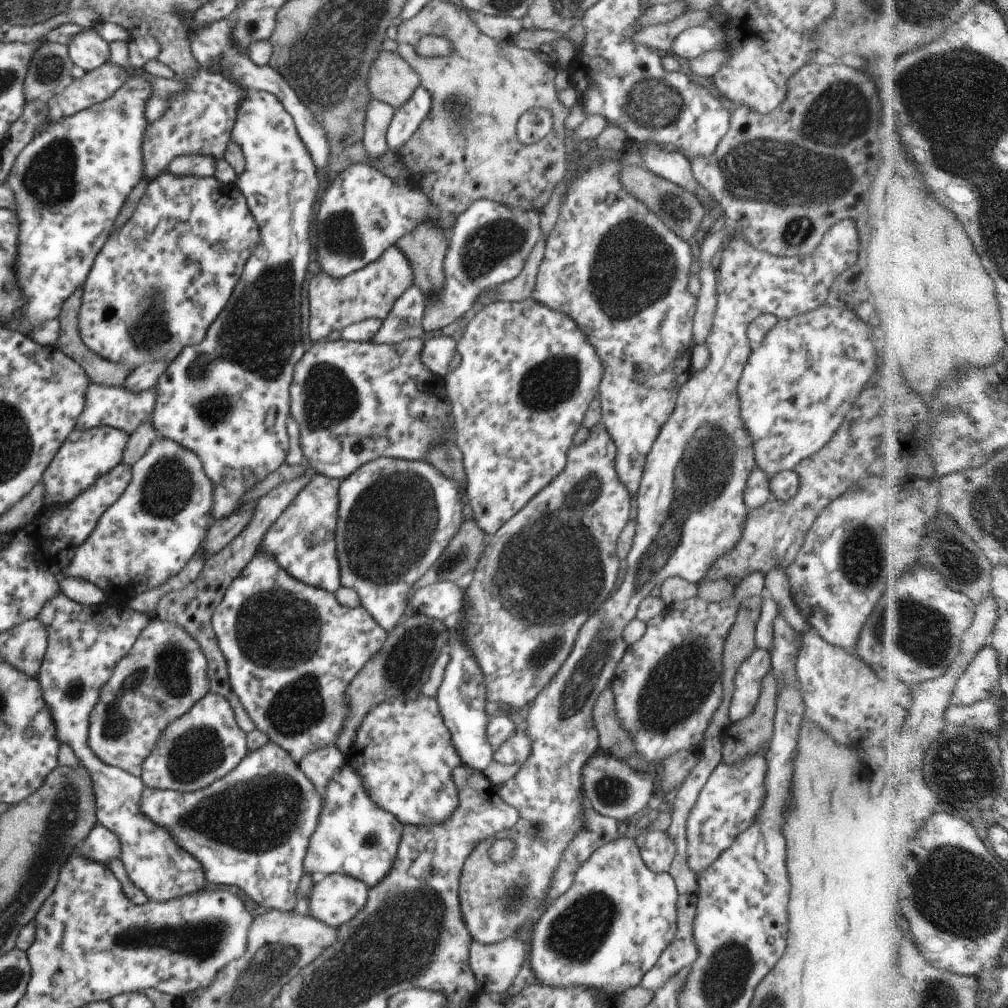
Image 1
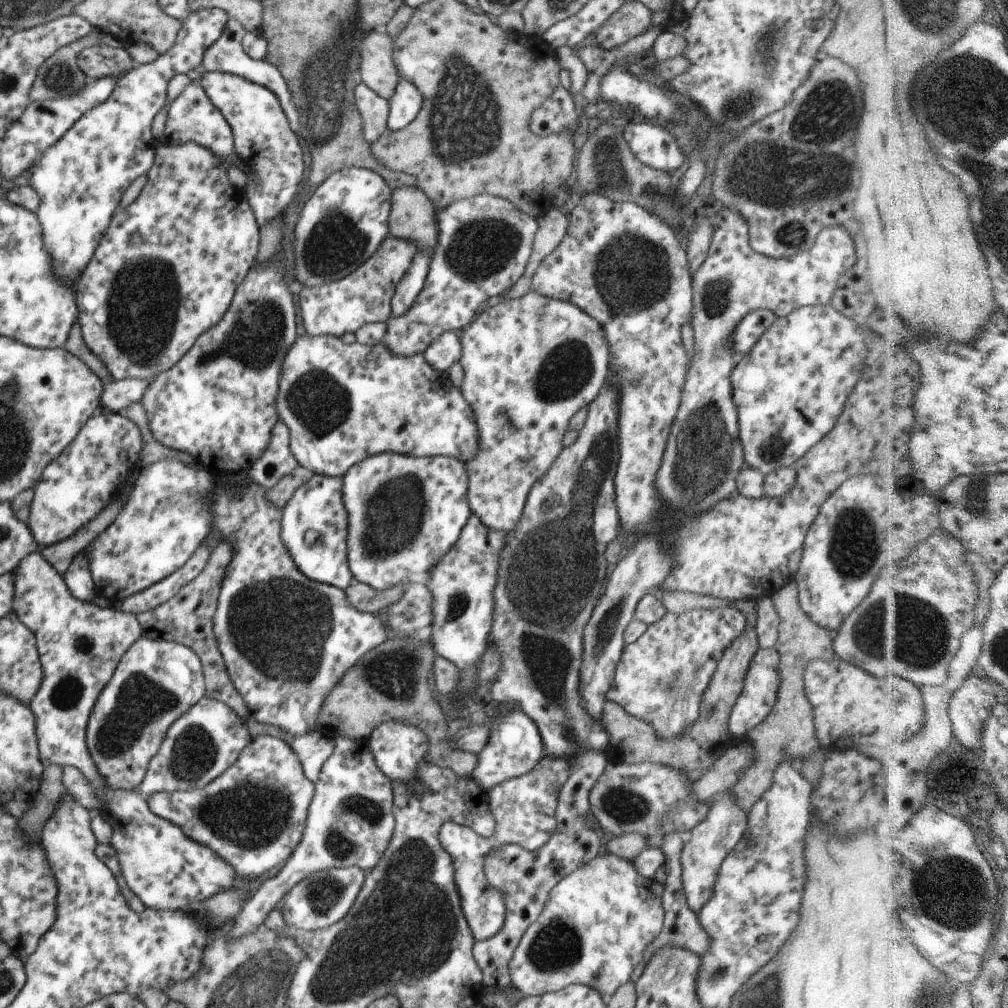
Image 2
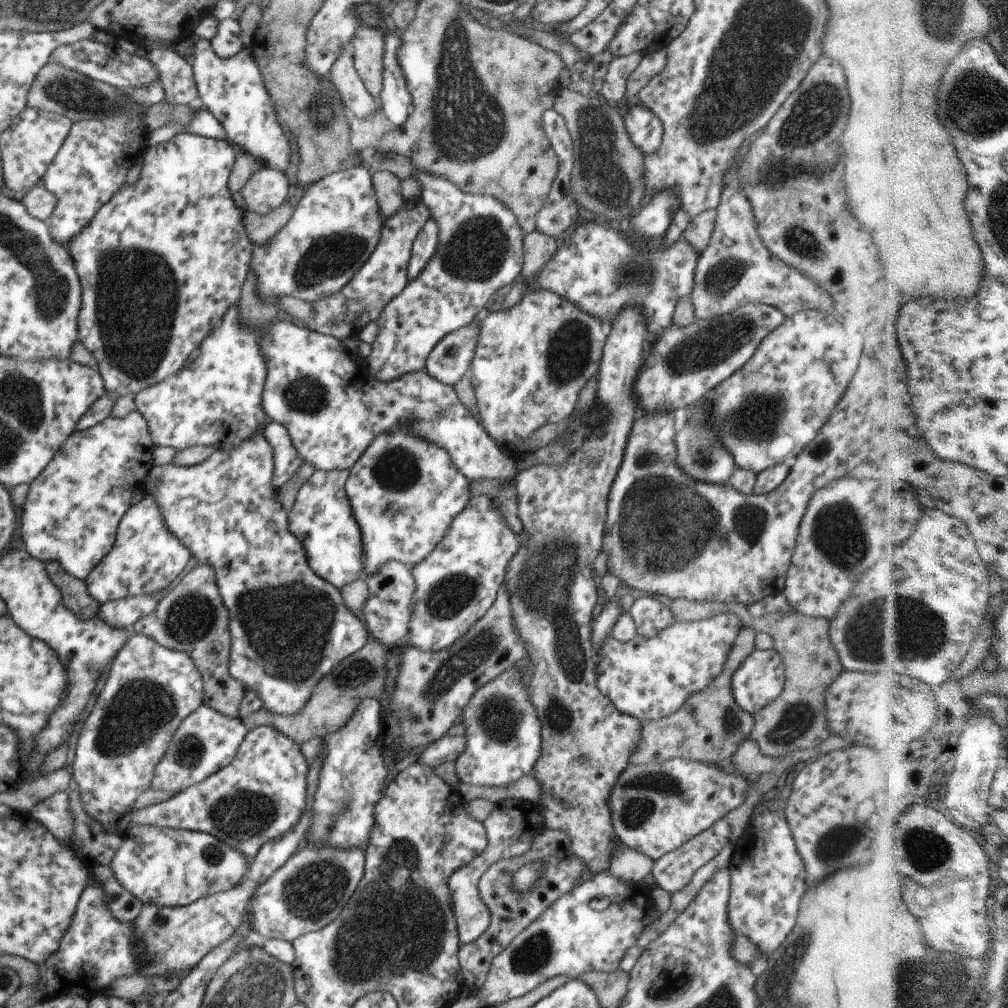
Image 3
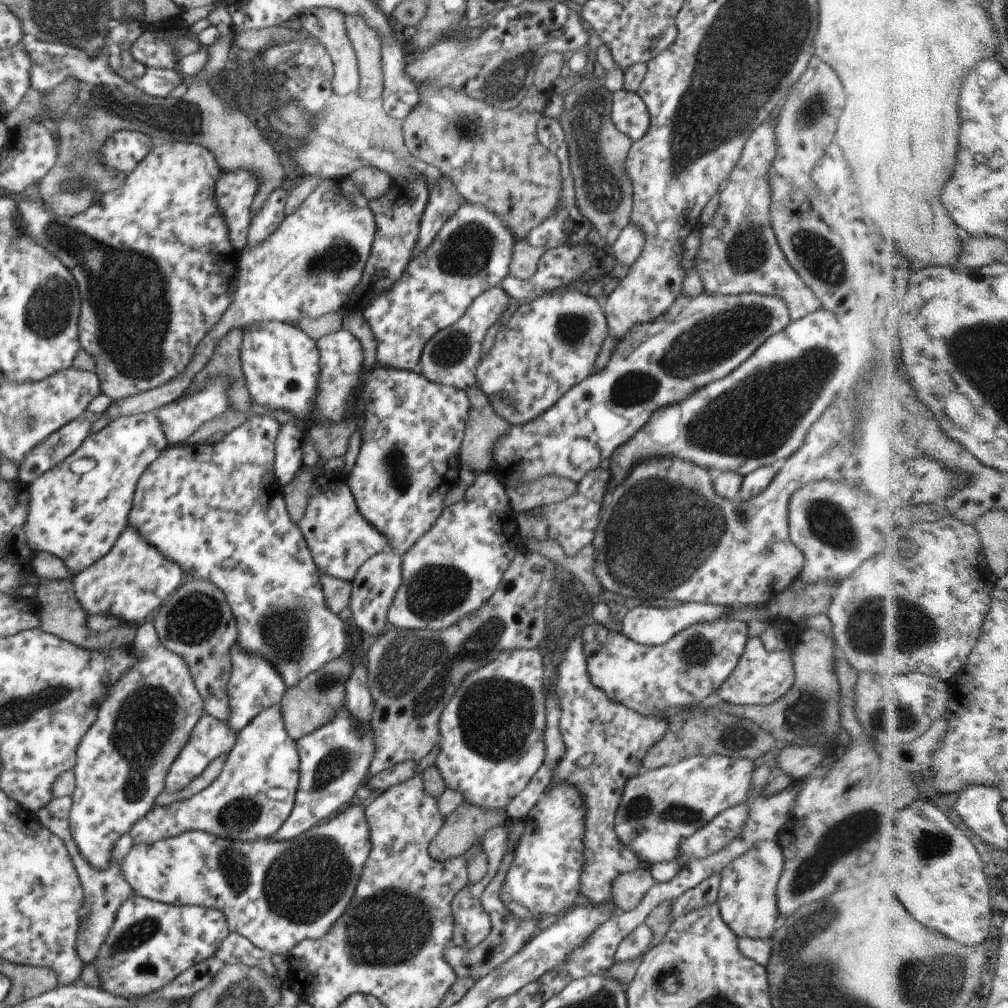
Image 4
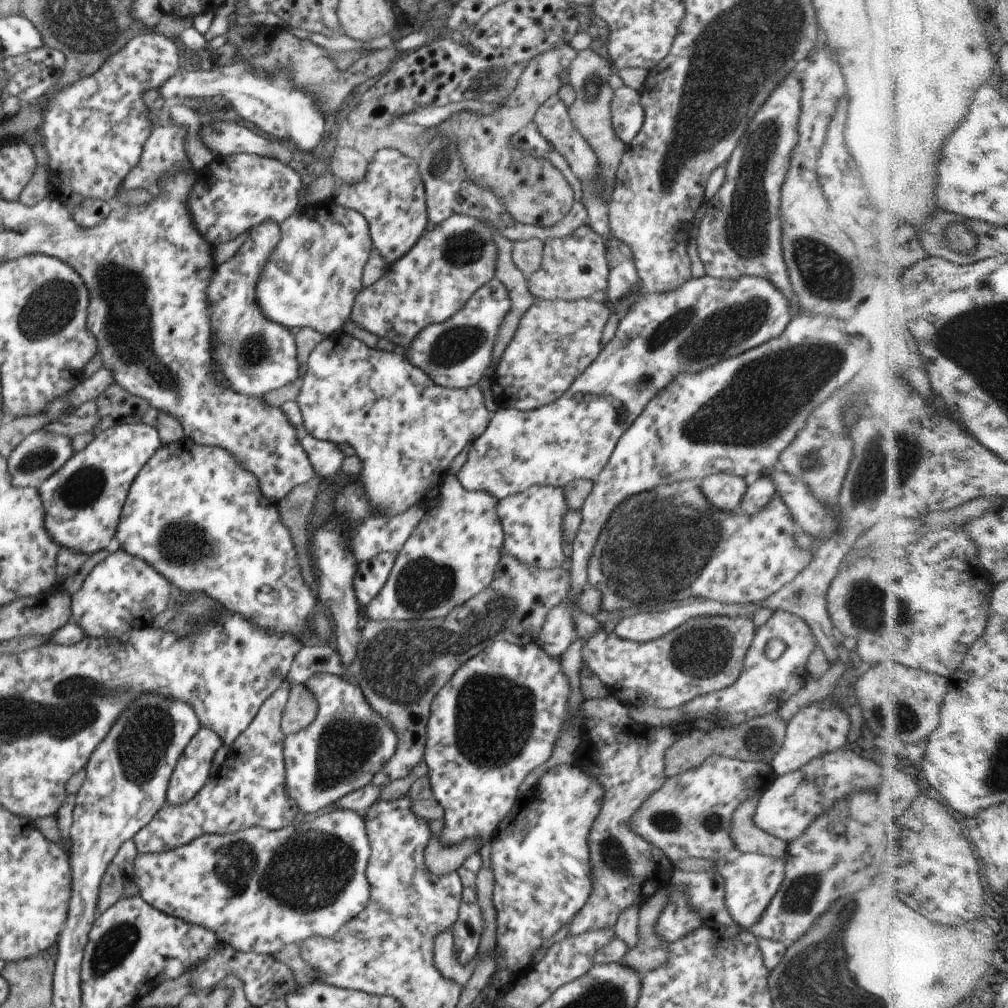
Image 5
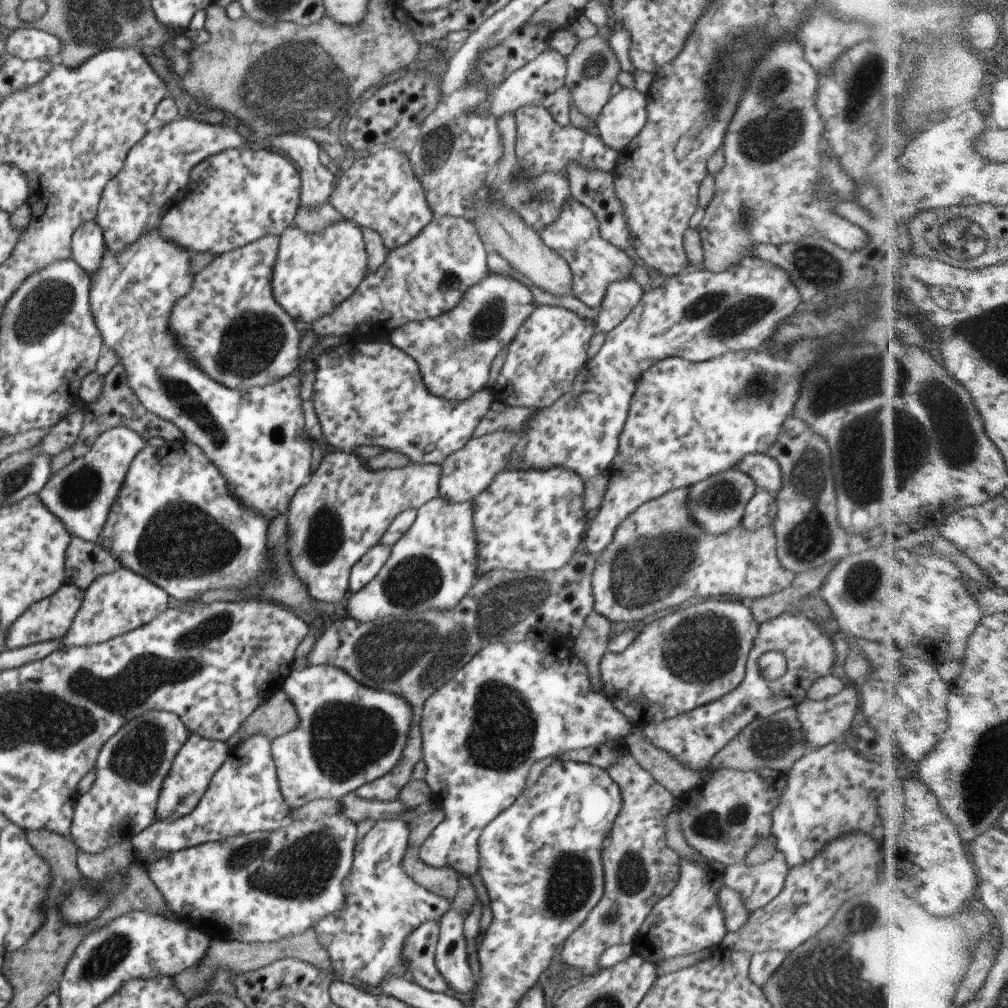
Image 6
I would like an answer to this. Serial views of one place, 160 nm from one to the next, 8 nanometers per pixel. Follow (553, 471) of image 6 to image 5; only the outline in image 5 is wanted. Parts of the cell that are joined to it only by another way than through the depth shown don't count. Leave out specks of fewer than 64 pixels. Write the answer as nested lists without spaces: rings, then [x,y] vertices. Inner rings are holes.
[[[528,486],[525,490],[500,498],[494,510],[502,526],[502,545],[498,550],[500,555],[512,556],[520,563],[538,569],[559,567],[565,560],[561,549],[562,518],[569,508],[562,487]]]

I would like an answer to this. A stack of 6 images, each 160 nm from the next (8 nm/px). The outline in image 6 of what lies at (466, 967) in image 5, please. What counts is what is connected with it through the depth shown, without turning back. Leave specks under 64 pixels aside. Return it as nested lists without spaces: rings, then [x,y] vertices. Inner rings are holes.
[[[438,921],[422,922],[402,942],[402,960],[406,963],[406,978],[434,993],[453,994],[435,968],[434,950],[439,936]]]

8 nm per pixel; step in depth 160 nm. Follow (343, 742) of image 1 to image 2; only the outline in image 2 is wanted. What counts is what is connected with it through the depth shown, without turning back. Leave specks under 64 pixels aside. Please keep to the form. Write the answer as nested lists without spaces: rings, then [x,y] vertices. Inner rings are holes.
[[[390,635],[383,644],[363,654],[327,694],[326,701],[319,708],[316,730],[325,737],[349,738],[357,742],[365,741],[373,728],[387,720],[413,723],[427,734],[429,746],[423,756],[425,763],[449,768],[459,777],[462,773],[473,771],[476,755],[463,750],[457,752],[451,744],[454,738],[447,737],[449,719],[432,698],[427,684],[436,657],[435,650],[431,648],[431,638],[419,640],[411,635]]]

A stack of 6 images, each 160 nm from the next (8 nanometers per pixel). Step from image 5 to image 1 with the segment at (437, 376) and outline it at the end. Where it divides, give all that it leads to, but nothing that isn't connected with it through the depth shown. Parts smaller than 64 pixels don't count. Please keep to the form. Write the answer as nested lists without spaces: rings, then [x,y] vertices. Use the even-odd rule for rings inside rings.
[[[450,336],[431,337],[422,343],[420,361],[429,372],[443,378],[455,351],[456,341]]]

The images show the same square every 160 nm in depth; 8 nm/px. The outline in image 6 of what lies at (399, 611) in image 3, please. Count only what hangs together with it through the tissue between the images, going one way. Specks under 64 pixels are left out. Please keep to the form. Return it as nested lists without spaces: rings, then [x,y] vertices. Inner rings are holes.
[[[381,542],[372,546],[348,572],[347,586],[351,593],[362,589],[377,573],[389,556],[390,546]]]

